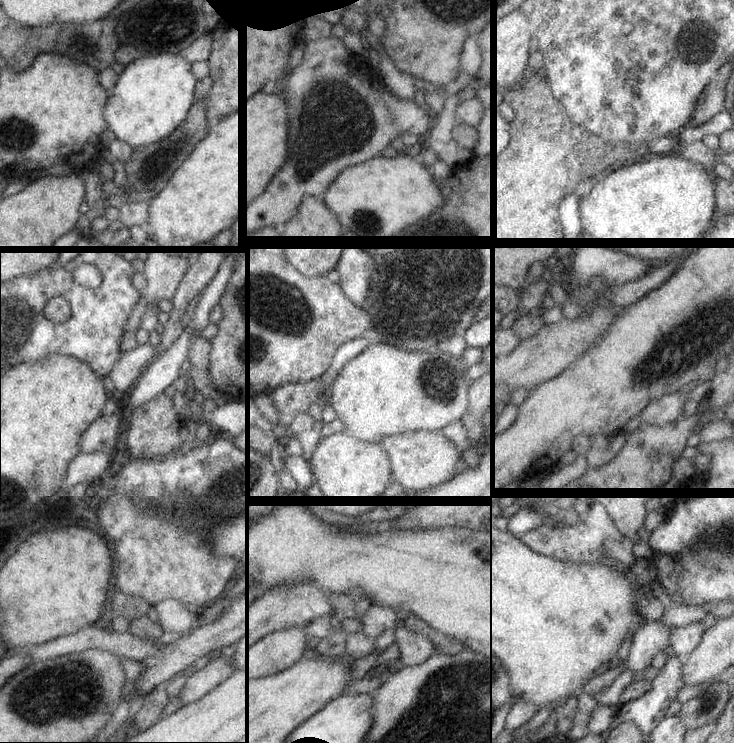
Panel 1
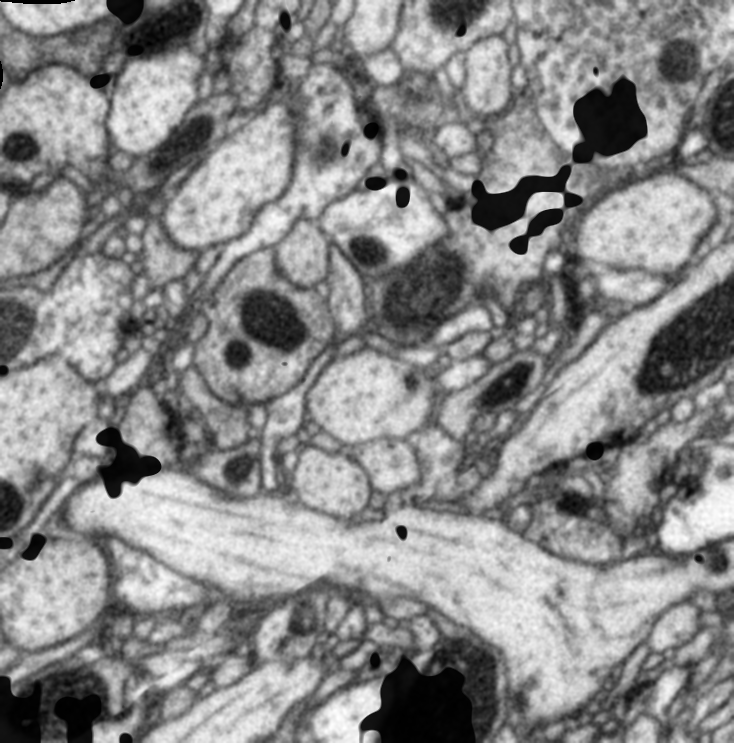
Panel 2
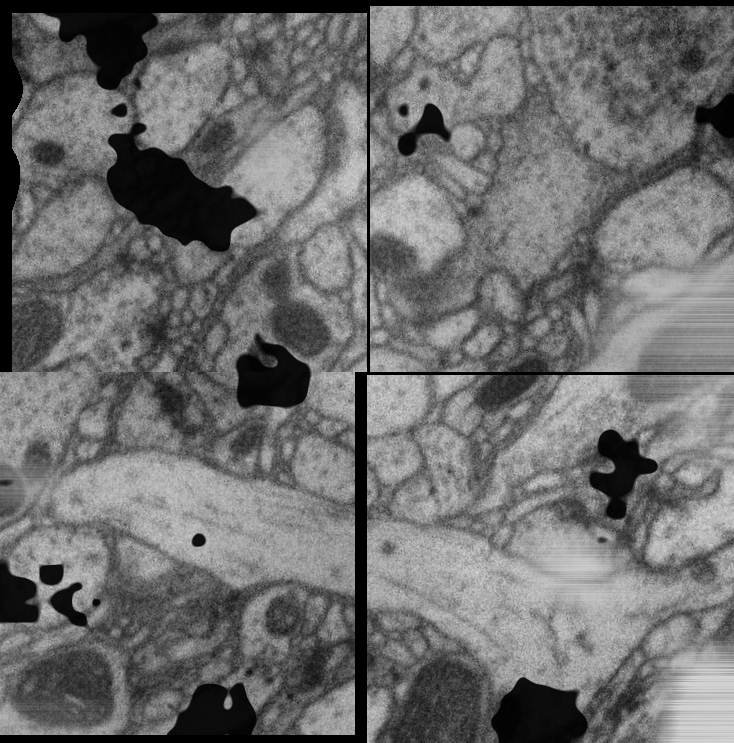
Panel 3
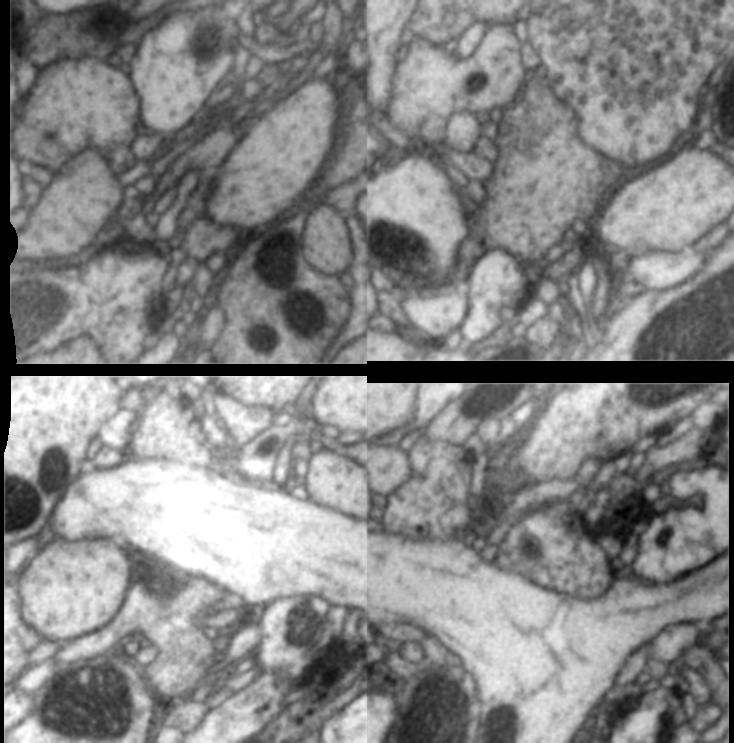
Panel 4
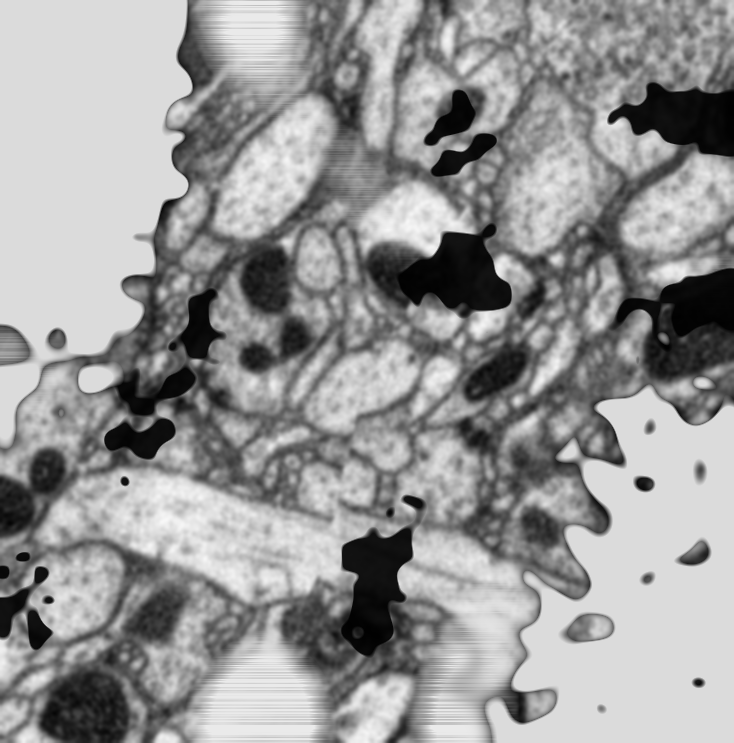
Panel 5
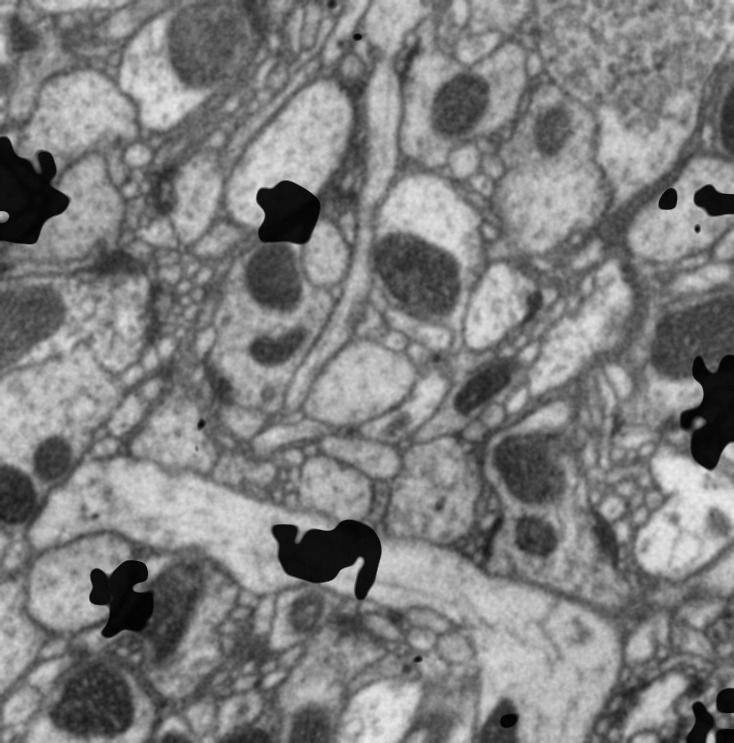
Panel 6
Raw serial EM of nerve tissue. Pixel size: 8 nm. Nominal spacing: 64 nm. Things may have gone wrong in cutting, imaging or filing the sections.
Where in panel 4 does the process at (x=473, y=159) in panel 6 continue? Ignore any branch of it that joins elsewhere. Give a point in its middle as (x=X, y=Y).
(x=462, y=131)

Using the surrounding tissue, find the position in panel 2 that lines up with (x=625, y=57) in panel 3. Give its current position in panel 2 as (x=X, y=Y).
(x=611, y=60)

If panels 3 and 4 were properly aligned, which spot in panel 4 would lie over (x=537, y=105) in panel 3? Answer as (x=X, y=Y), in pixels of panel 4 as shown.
(x=533, y=89)

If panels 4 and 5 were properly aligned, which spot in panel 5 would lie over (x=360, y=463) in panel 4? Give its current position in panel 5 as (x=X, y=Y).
(x=360, y=450)

